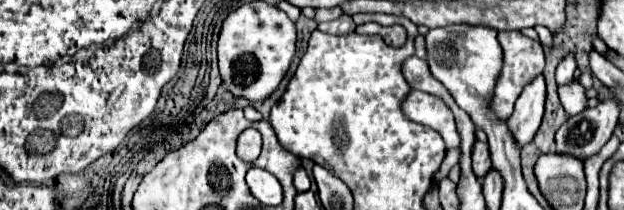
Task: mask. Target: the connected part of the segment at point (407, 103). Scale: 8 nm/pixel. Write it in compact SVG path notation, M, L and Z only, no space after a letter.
M409 91L401 109L407 119L435 129L443 137L447 149L455 149L459 145L459 133L453 113L443 105L441 99L433 99L431 95L421 91Z

